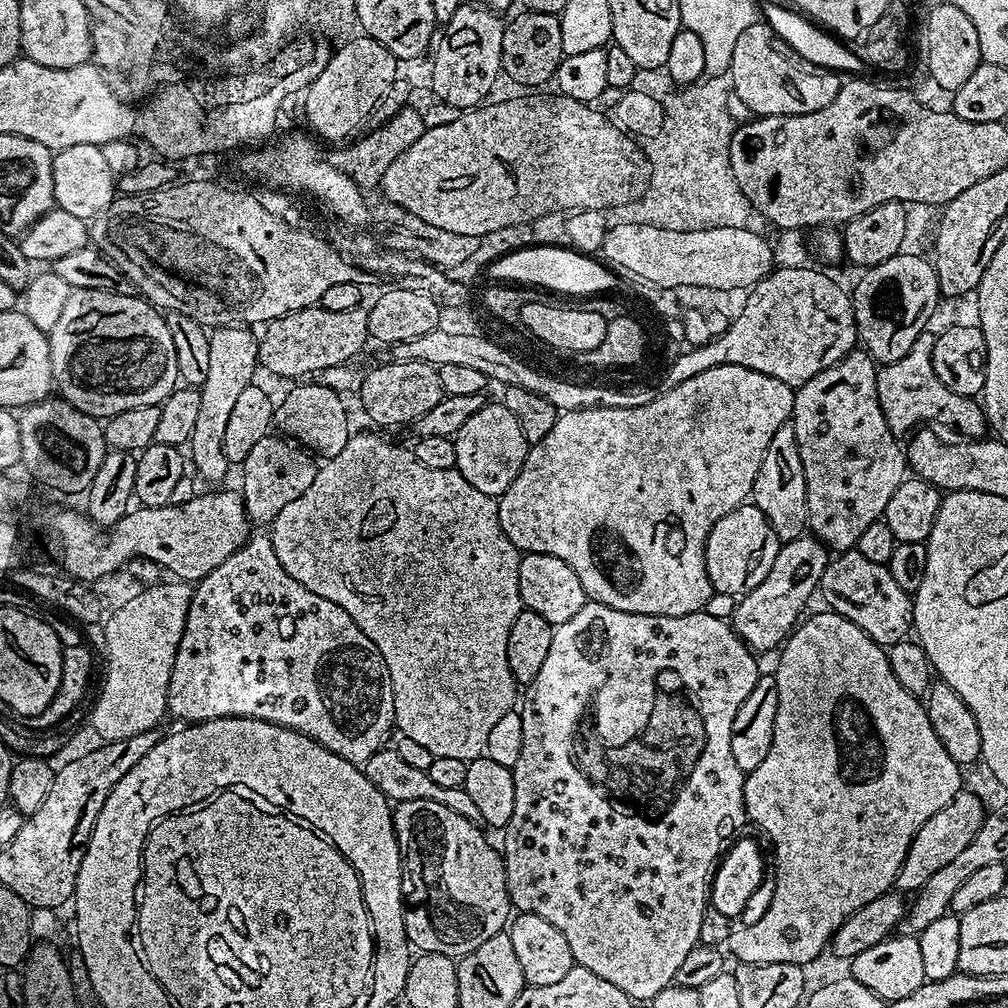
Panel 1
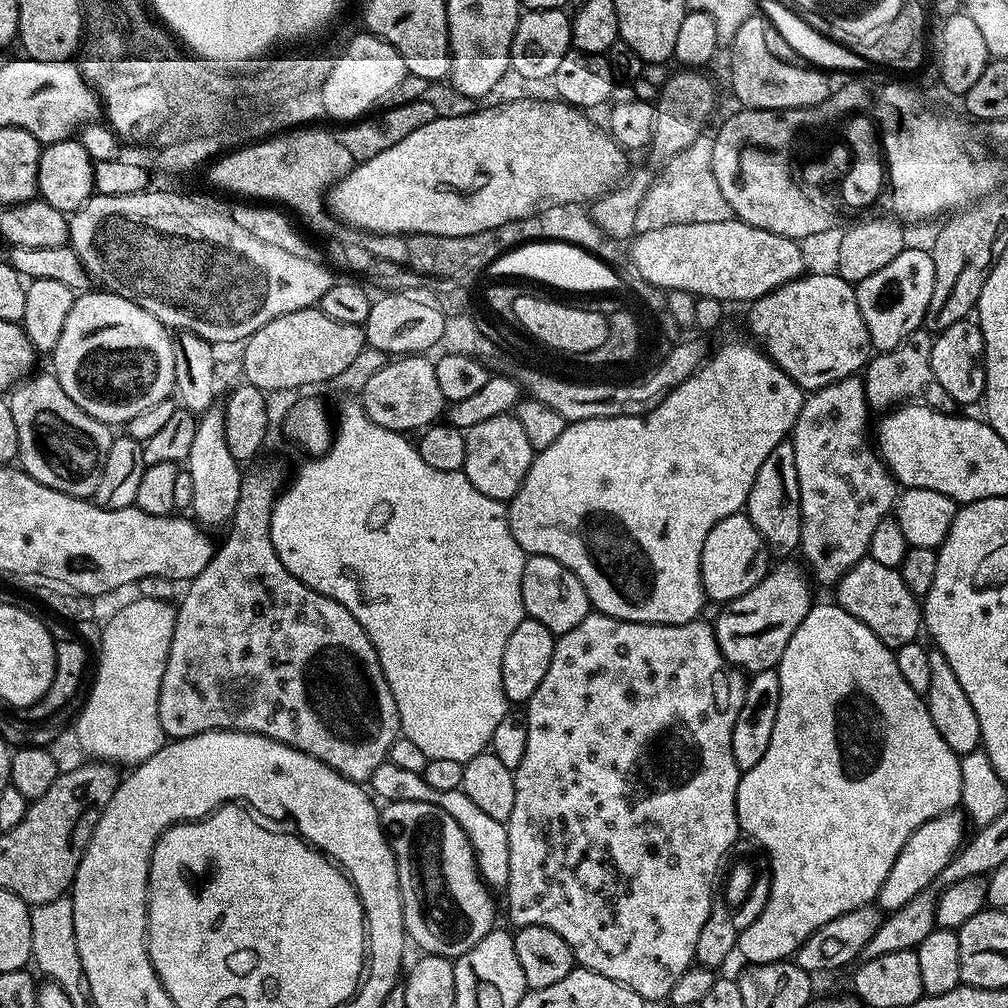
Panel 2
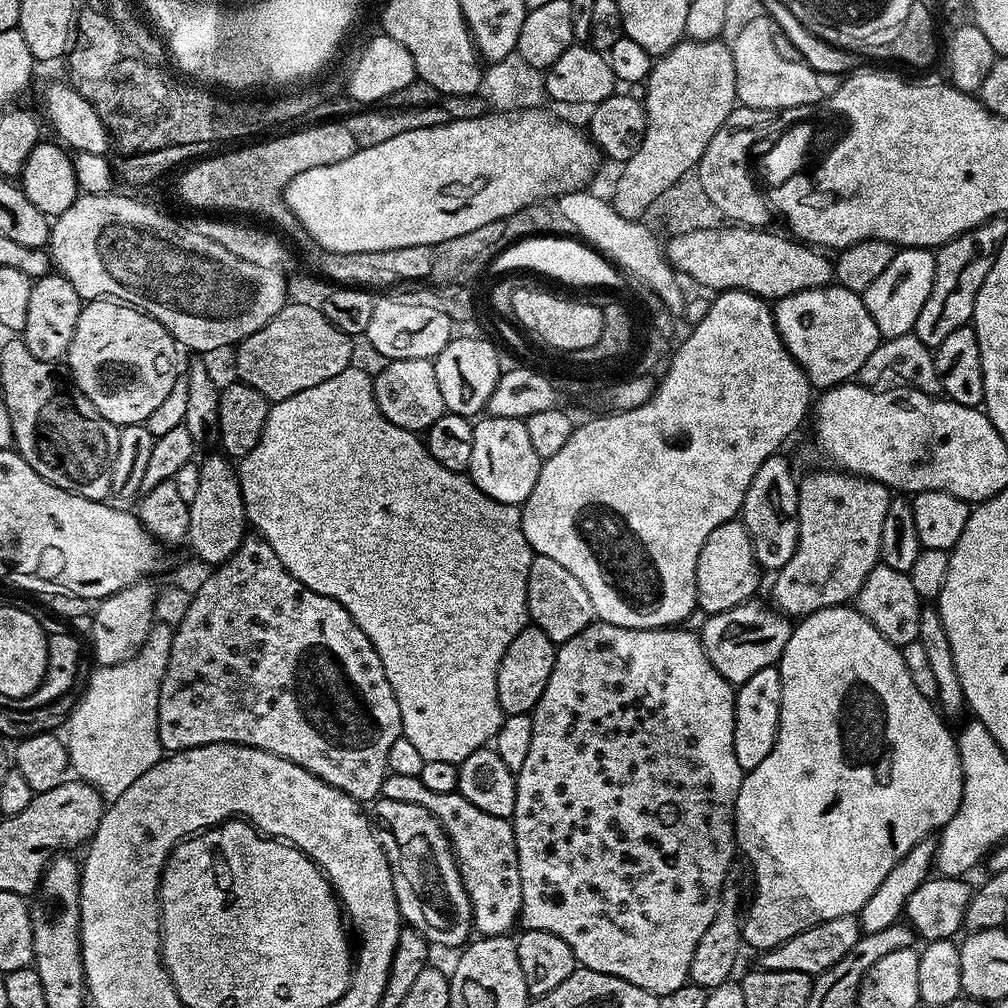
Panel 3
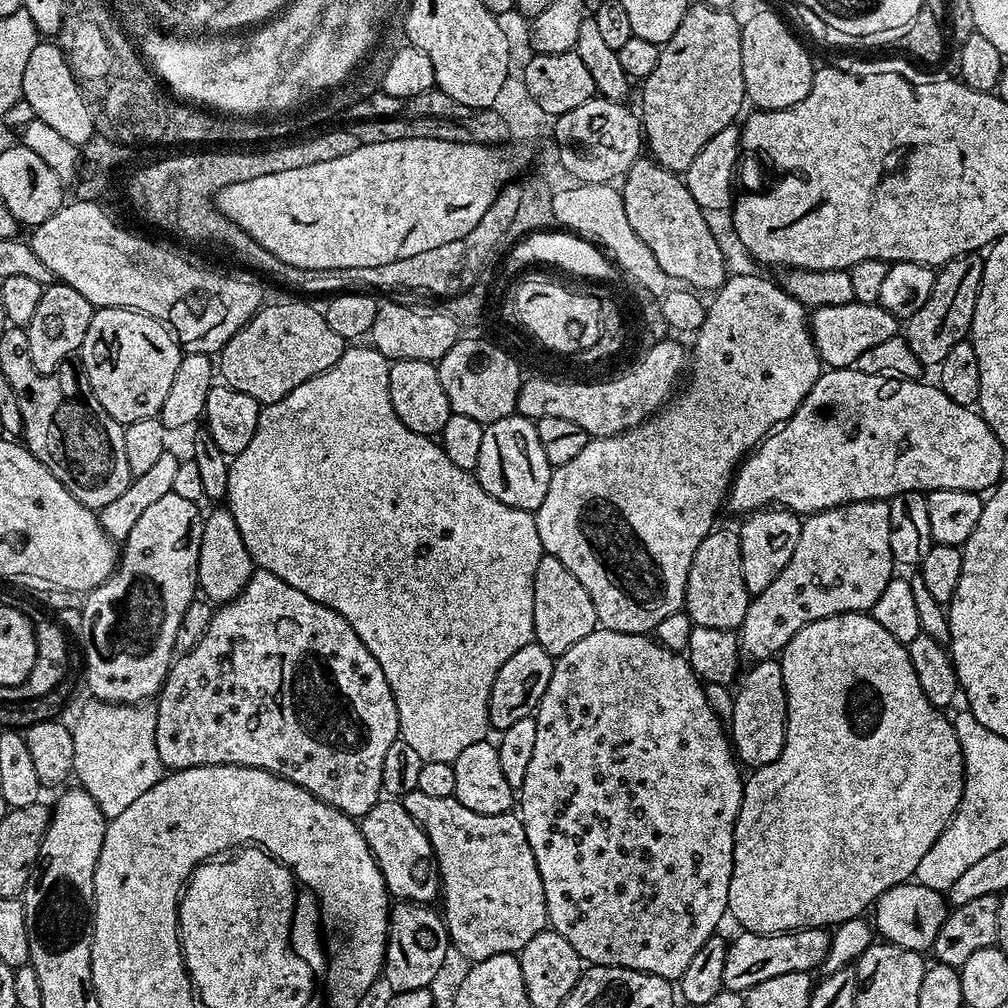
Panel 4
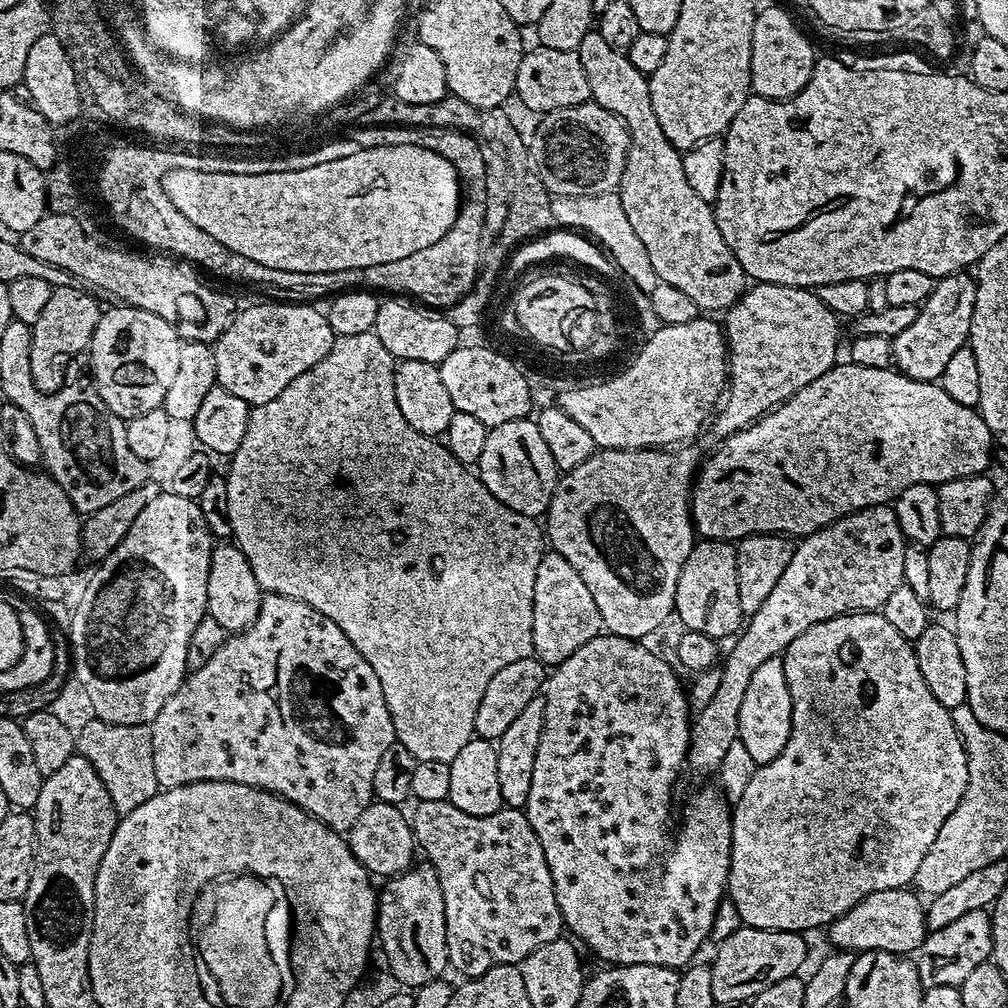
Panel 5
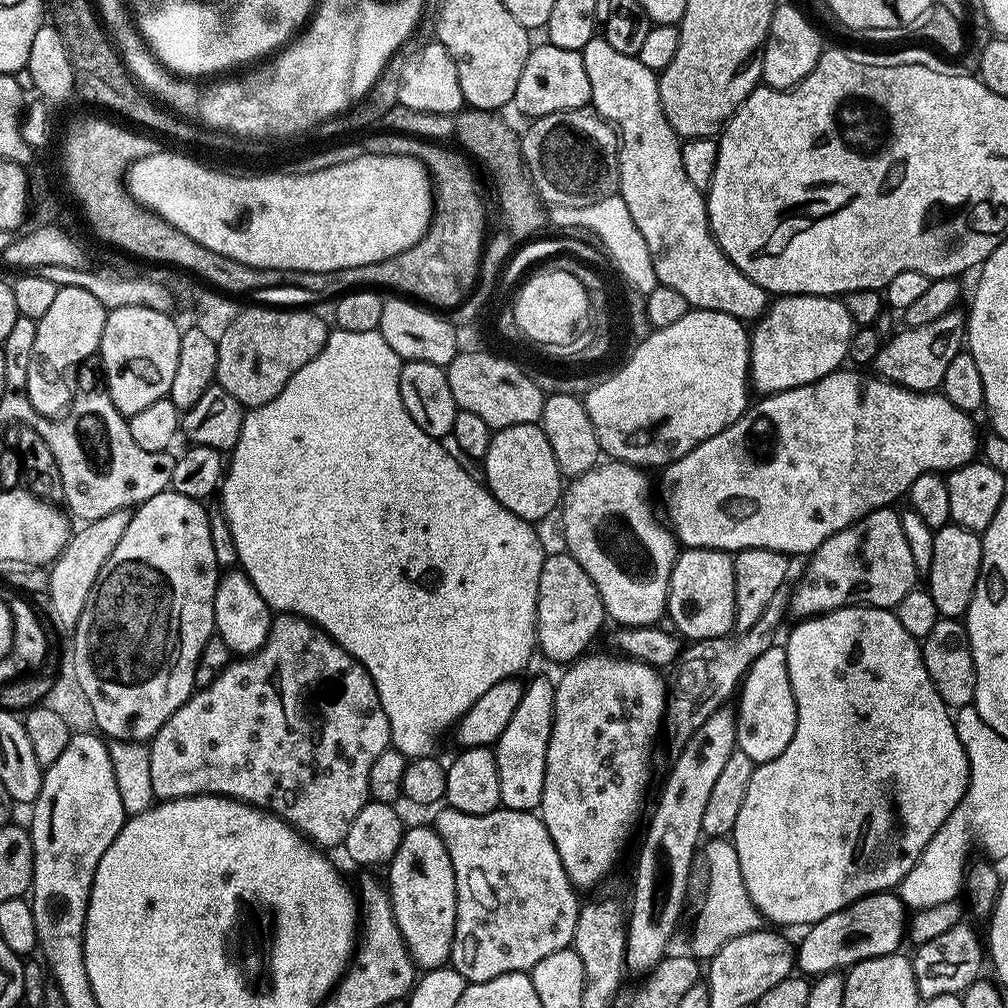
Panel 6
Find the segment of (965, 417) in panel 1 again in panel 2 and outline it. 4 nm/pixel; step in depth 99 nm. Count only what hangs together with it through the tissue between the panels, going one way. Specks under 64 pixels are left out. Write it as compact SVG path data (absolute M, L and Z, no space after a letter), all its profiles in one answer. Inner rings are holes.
M921 326L914 330L894 350L889 352L876 352L869 359L862 372L864 382L864 393L868 399L869 409L891 410L899 405L907 404L926 404L929 408L935 408L942 412L952 412L954 405L950 394L938 386L934 378L934 370L930 366L928 352L932 348L934 336L927 328Z

